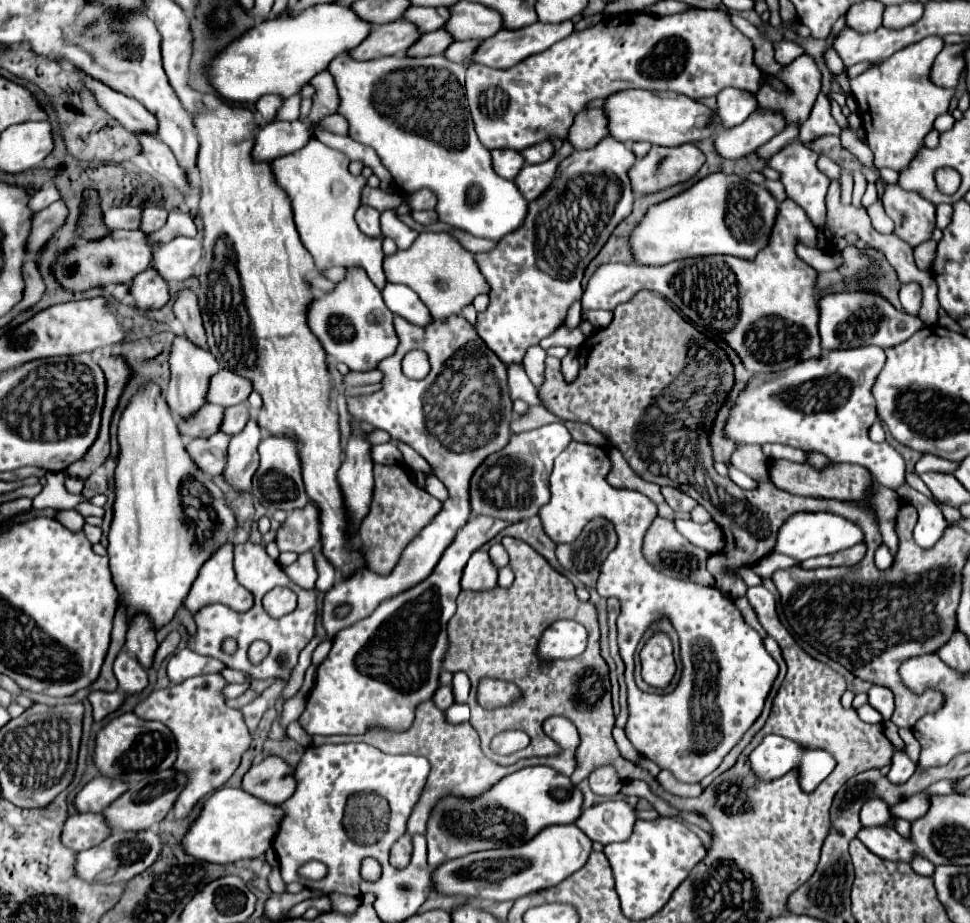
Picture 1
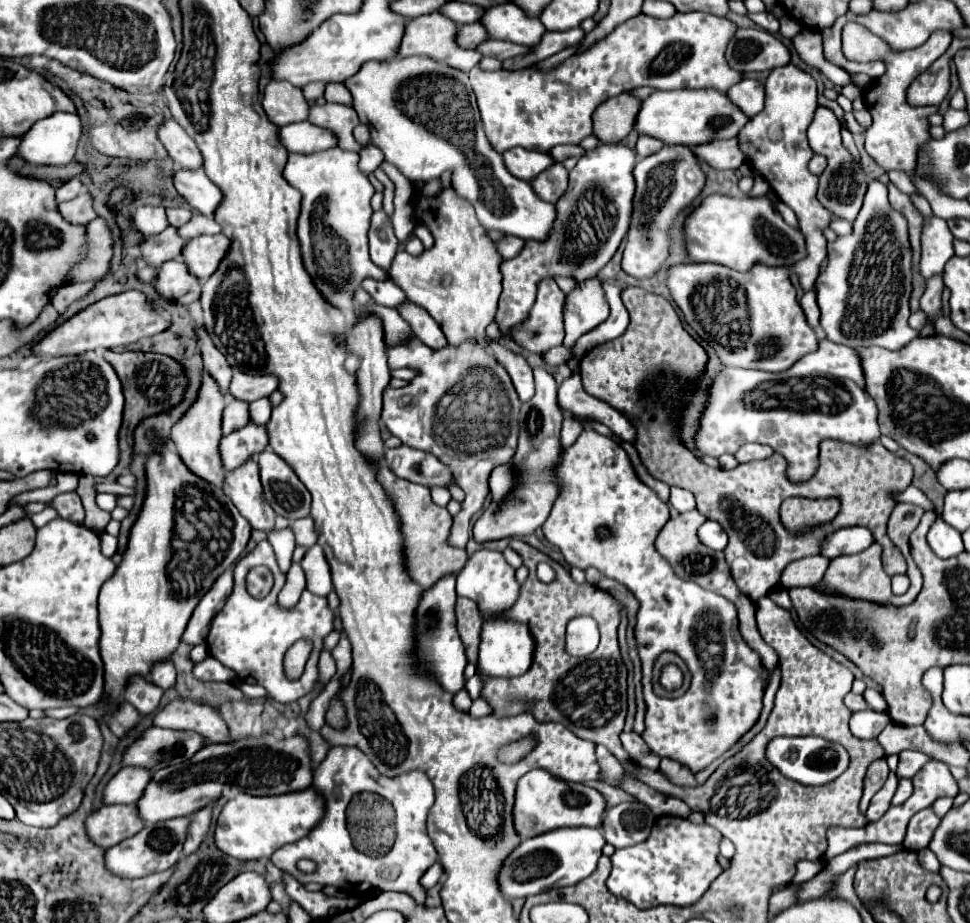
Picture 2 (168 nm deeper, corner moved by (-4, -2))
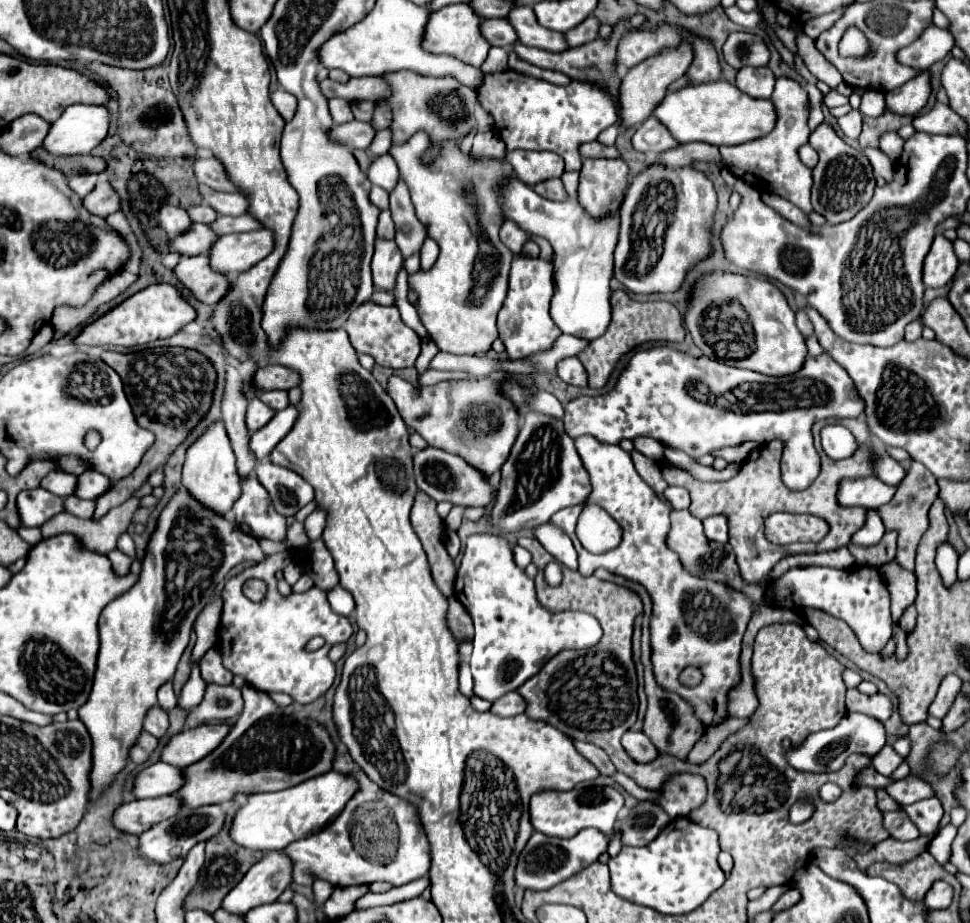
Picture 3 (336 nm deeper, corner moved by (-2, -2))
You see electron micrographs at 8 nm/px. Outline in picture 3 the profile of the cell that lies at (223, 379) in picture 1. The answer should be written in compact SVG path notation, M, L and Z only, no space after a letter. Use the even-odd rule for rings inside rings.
M266 365L256 369L252 385L256 387L256 391L272 391L272 389L288 391L290 387L298 385L298 375L296 371L282 365Z

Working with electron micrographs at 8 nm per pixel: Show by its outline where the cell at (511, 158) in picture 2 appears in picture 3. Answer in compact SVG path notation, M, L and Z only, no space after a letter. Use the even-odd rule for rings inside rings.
M508 151L506 153L506 161L510 163L514 175L528 183L528 185L536 185L544 179L552 179L552 177L560 177L564 171L564 161L560 159L560 155L550 153L550 151Z

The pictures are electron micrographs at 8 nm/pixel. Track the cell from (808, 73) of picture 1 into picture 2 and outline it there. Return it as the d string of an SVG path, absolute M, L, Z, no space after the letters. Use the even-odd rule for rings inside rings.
M788 63L774 69L766 79L764 111L752 117L738 135L742 139L742 151L746 151L746 163L756 167L756 171L770 183L772 191L796 213L800 231L806 235L808 255L792 267L804 293L814 287L820 265L826 259L826 239L822 235L822 229L829 227L832 218L832 214L816 199L818 177L808 171L812 149L806 141L806 129L812 123L814 111L818 107L816 95L816 81L796 65Z

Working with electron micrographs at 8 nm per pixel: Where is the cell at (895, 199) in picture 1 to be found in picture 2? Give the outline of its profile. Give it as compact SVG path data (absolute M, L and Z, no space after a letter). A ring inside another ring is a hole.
M928 217L922 231L922 259L920 259L920 275L930 279L934 275L944 273L946 261L954 255L952 233L944 219Z

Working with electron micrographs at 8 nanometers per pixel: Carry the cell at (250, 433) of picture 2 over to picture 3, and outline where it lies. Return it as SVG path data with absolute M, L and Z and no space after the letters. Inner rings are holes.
M290 405L284 411L276 413L264 427L254 431L250 435L248 447L256 459L264 459L270 455L270 451L286 437L286 433L292 429L292 423L296 421L296 407Z

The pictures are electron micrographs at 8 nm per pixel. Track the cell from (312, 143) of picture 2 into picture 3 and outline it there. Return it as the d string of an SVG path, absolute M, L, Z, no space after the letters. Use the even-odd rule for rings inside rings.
M350 121L350 123L334 125L328 135L334 143L346 145L350 149L366 149L374 137L374 129L370 123Z

